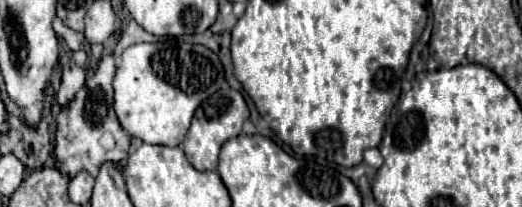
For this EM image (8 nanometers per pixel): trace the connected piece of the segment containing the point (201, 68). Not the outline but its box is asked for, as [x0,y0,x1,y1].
[114,39,224,145]

